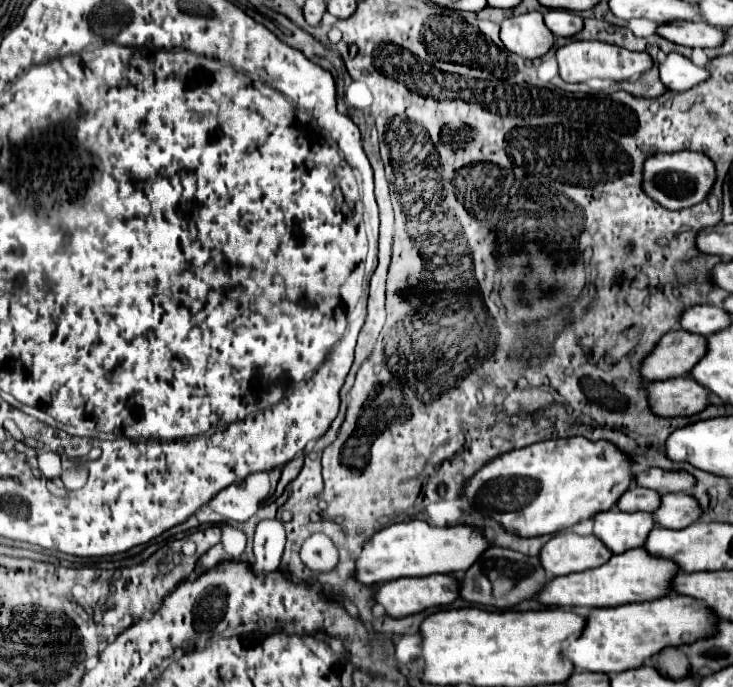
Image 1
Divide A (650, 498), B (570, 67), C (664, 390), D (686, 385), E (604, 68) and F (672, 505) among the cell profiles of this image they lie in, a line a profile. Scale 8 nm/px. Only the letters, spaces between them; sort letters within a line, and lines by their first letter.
A
B E
C D
F

